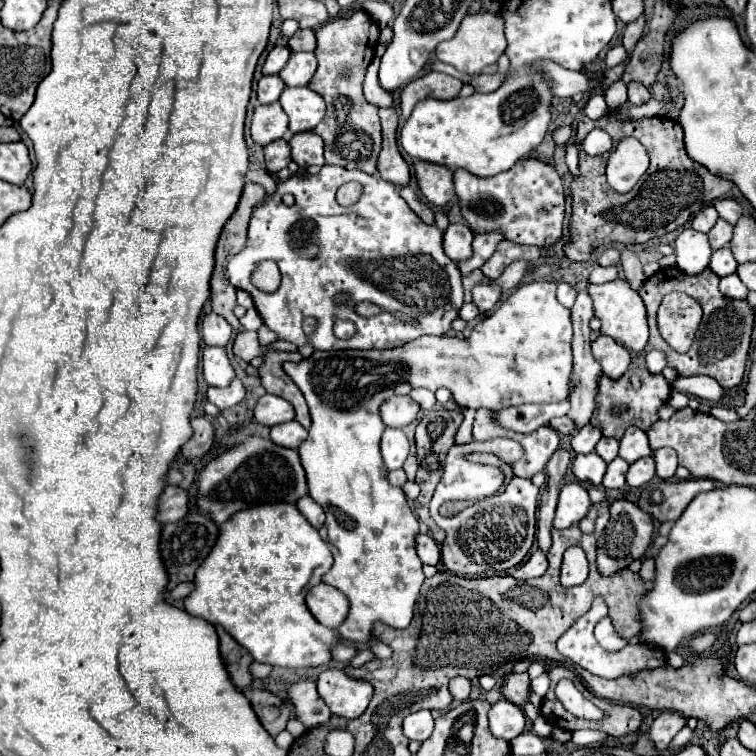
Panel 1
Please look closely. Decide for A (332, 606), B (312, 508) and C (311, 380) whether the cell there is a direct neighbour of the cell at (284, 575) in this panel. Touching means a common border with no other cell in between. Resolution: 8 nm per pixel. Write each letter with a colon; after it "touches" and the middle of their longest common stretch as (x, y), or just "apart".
A: touches (311, 612)
B: touches (305, 517)
C: touches (329, 551)

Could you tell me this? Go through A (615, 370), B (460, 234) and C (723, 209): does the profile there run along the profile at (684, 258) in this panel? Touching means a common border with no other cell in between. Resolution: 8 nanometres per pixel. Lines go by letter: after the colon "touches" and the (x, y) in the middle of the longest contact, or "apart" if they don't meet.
A: apart
B: apart
C: apart

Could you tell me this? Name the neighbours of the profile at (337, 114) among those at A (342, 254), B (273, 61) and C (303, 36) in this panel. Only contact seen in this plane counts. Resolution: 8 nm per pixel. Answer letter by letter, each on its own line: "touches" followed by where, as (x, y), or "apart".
A: touches (351, 169)
B: apart
C: touches (315, 39)

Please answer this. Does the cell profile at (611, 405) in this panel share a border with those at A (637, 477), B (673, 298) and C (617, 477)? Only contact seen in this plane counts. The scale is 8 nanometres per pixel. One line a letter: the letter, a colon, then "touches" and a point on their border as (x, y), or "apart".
A: apart
B: apart
C: apart

